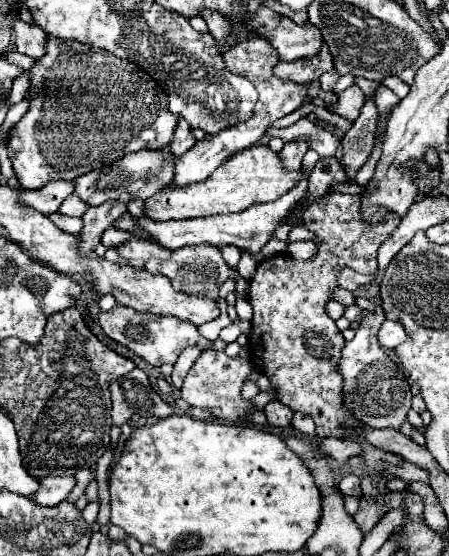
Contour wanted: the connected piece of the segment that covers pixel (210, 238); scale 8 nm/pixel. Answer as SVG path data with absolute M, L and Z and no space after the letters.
M309 150L303 158L303 176L301 180L283 196L279 196L275 202L263 202L259 206L251 206L243 210L243 214L227 214L227 216L211 216L211 218L193 218L193 220L179 220L179 222L147 222L147 218L137 218L139 226L147 230L153 240L165 248L181 248L181 246L193 246L193 244L213 244L213 246L227 246L233 244L245 252L259 252L275 234L275 228L283 224L295 210L307 210L311 204L315 204L315 198L307 196L307 180L315 166L315 160L319 160L319 154L315 150Z

